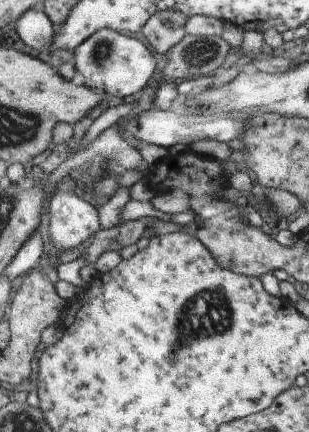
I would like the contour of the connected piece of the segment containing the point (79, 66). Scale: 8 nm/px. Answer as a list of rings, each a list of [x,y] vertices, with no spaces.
[[[103,28],[74,50],[75,68],[83,76],[88,88],[101,91],[111,100],[115,97],[124,99],[143,90],[157,70],[155,56],[149,48],[151,46],[137,38],[119,34],[113,28]]]

